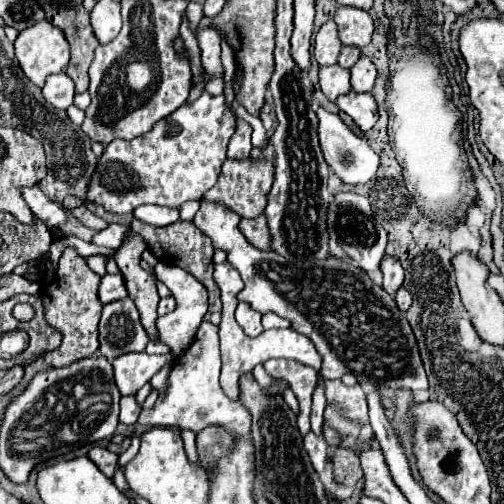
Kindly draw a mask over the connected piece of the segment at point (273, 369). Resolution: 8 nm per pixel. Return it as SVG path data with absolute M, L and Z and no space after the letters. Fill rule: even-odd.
M271 358L265 362L265 370L269 376L277 380L285 380L293 394L297 396L299 402L299 414L297 414L297 424L301 435L305 436L309 429L309 412L311 412L311 394L317 384L317 372L309 366L303 366L295 360L285 360L285 358Z

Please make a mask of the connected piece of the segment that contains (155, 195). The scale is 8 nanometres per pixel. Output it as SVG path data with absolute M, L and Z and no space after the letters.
M203 90L193 104L183 104L145 136L107 144L91 178L87 200L117 214L133 212L141 204L179 208L187 200L201 200L219 178L235 120L225 96L211 96Z

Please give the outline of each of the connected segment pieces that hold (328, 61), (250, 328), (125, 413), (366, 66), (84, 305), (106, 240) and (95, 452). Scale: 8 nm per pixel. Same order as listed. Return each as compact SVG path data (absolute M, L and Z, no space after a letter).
M327 20L315 36L315 58L319 66L337 64L337 56L341 52L341 40L337 38L337 26L333 20Z
M239 302L235 316L237 316L237 322L239 322L239 326L243 328L243 332L245 332L247 336L259 336L259 334L263 332L263 326L261 326L261 314L255 312L249 304Z
M135 396L121 398L121 414L119 414L119 424L125 424L125 426L135 424L135 422L137 422L137 418L139 418L139 412L141 412L141 408L137 406Z
M361 56L359 62L351 68L351 86L355 92L371 92L375 86L377 70L367 56Z
M65 248L55 272L55 278L49 282L45 292L41 290L41 300L45 304L45 318L49 326L61 330L63 342L55 352L45 352L43 360L49 366L69 366L75 360L91 356L99 348L99 316L101 316L101 302L97 296L99 276L87 266L83 256L75 248Z
M111 224L109 228L97 232L91 240L97 246L109 246L109 248L119 248L123 242L123 224Z
M95 446L95 448L91 448L91 452L87 454L89 458L91 458L91 462L95 462L95 466L105 474L105 476L109 476L109 478L113 478L113 472L115 472L115 468L117 468L117 456L113 454L113 452L109 452L107 448L103 448L103 446Z

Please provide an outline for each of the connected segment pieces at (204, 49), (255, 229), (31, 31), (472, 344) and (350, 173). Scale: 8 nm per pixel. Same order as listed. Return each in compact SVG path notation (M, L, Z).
M195 30L195 38L201 48L201 62L203 68L213 74L213 78L223 76L223 66L221 66L221 46L219 46L219 34L211 30Z
M259 214L259 218L243 218L239 224L245 238L259 250L271 250L271 234L267 230L267 218L265 214Z
M43 20L17 36L15 56L25 76L35 86L43 88L47 76L65 70L69 62L69 44L59 28Z
M463 318L463 320L459 322L457 334L459 334L459 344L461 344L465 350L471 350L471 352L479 350L479 346L481 346L483 340L477 336L477 332L475 332L475 328L473 328L473 324L471 324L469 318Z
M325 108L317 110L317 118L319 118L319 142L321 142L321 152L325 162L329 164L329 168L343 180L343 184L349 186L359 186L359 184L367 184L369 180L375 178L381 158L379 154L369 146L369 142L365 138L359 138L357 134L353 134L339 116L329 114Z

